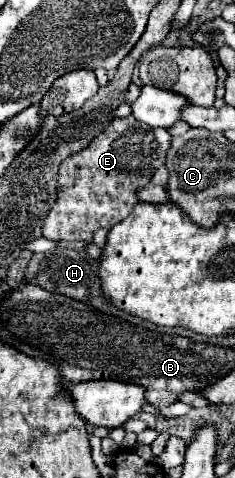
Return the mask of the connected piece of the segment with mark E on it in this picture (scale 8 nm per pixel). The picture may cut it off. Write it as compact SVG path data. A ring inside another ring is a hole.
M132 115L114 119L88 147L62 161L58 171L58 199L44 219L42 235L52 241L92 241L98 227L110 229L120 223L138 203L134 191L152 179L156 165L164 165L170 139L166 129L146 127Z

